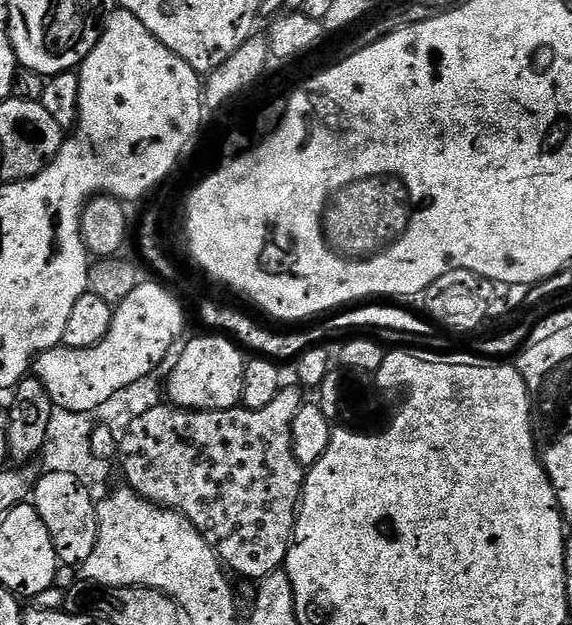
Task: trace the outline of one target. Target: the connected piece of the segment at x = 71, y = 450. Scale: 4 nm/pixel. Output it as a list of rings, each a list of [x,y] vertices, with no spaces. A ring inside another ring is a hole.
[[[159,373],[144,376],[143,380],[136,380],[125,388],[120,388],[111,399],[106,400],[95,412],[68,412],[66,409],[55,407],[50,418],[50,426],[44,447],[40,453],[40,466],[45,474],[52,472],[63,472],[76,476],[82,481],[90,480],[98,466],[97,461],[91,453],[91,436],[97,423],[102,423],[117,438],[132,426],[137,417],[144,416],[152,408],[161,405],[164,386]],[[42,460],[42,462],[41,462]]]

